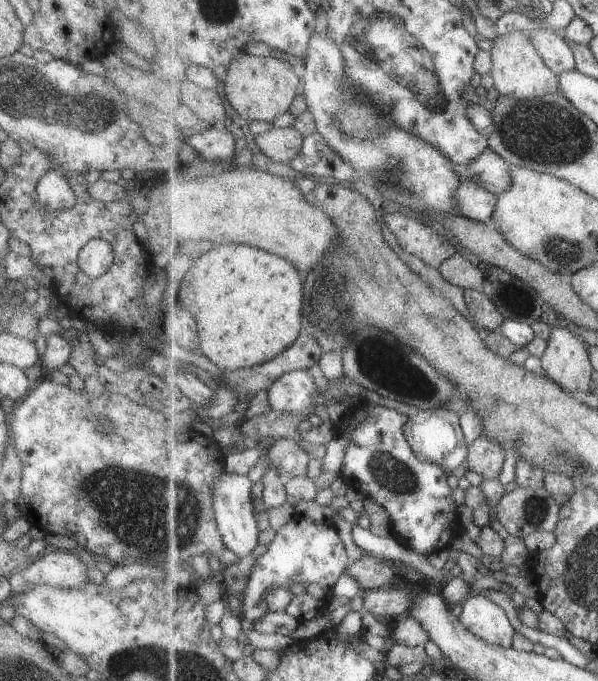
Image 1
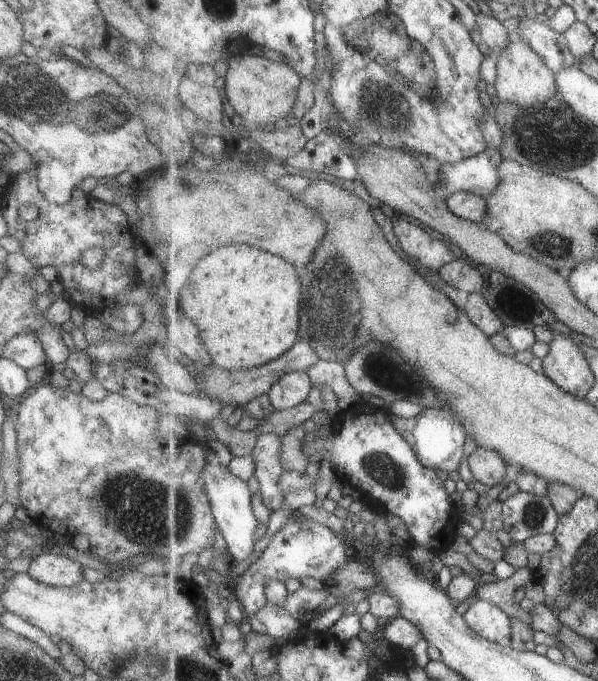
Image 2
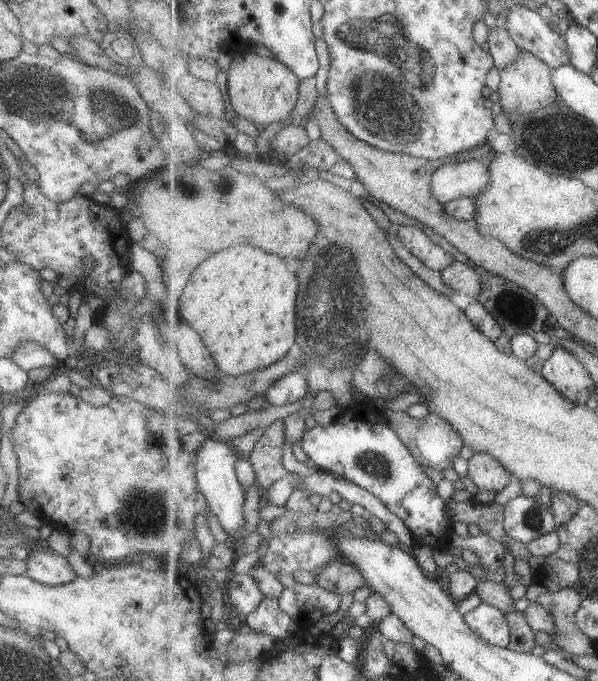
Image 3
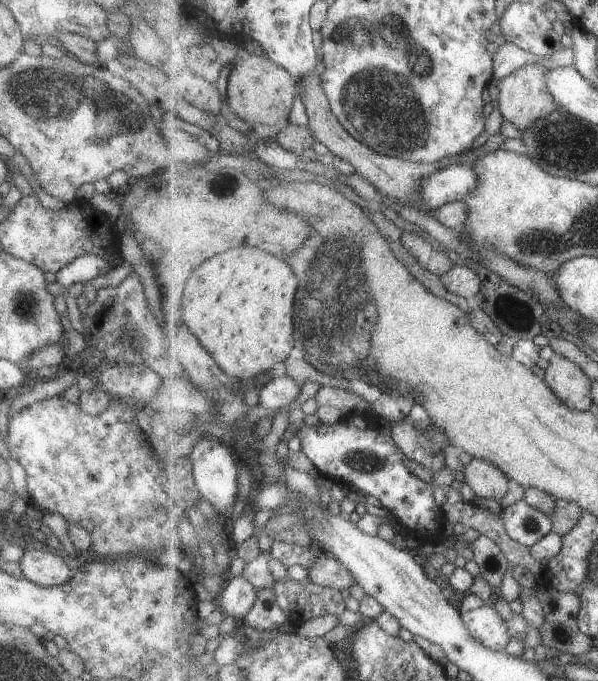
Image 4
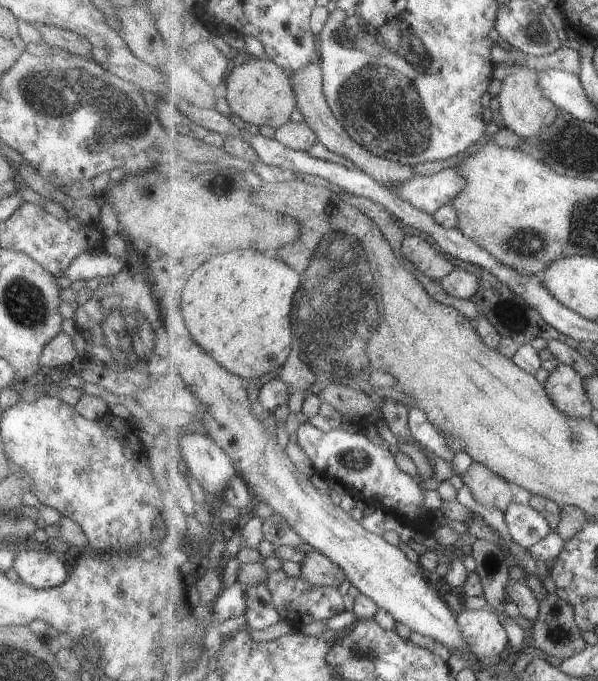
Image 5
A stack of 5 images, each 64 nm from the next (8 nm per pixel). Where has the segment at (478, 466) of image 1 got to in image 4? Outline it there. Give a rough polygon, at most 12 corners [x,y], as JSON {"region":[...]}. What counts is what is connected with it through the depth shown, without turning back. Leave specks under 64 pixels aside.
{"region":[[472,457],[464,482],[477,497],[498,502],[511,479],[489,460]]}

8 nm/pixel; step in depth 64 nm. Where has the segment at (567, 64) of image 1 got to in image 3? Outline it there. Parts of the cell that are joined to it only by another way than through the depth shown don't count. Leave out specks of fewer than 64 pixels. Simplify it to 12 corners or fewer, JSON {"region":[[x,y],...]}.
{"region":[[511,5],[518,47],[556,69],[572,60],[563,33],[537,9]]}

